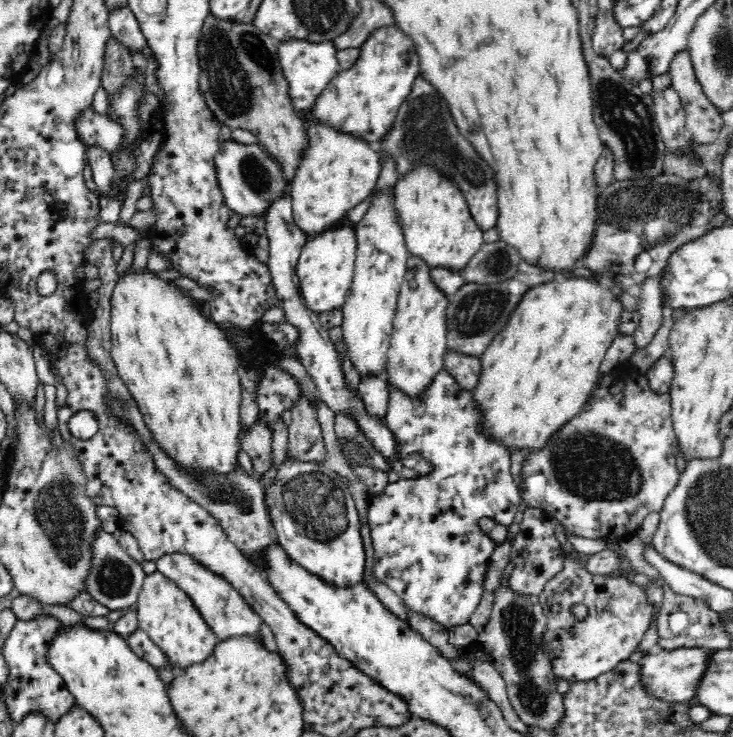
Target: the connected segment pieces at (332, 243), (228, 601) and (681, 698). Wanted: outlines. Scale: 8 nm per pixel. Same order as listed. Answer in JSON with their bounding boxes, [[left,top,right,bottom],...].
[[297,224,358,315],[155,551,262,639],[637,648,710,702]]

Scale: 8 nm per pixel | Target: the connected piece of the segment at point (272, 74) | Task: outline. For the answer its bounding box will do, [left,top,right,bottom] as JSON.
[197,11,307,182]

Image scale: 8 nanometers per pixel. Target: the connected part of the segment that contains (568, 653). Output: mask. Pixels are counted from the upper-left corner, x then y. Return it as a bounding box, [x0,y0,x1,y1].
[538,553,661,682]

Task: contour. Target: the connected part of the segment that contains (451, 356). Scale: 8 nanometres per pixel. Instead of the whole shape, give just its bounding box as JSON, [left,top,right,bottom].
[443,350,482,391]

